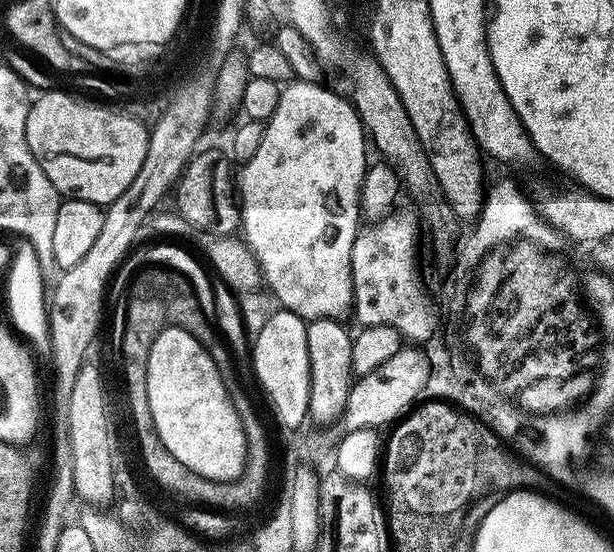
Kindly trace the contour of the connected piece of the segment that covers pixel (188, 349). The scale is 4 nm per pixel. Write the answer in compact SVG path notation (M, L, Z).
M166 328L156 338L156 342L152 342L152 350L148 354L148 406L152 410L156 434L163 446L168 450L168 454L172 454L172 458L176 458L179 462L184 462L184 466L188 466L188 470L192 470L209 480L237 480L246 465L244 426L242 425L242 420L238 417L238 412L234 409L231 389L229 387L226 389L226 387L228 387L227 381L216 370L209 351L200 342L196 342L196 338L192 338L192 334L188 334L179 328Z

